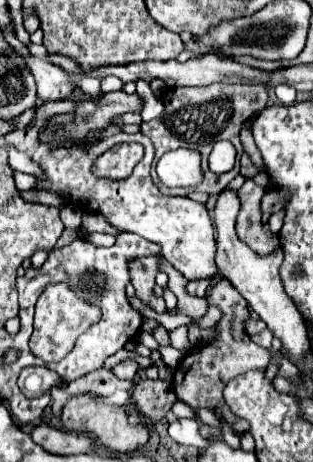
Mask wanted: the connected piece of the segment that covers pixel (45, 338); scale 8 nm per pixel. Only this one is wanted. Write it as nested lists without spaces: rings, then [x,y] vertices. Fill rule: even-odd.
[[[66,283],[48,285],[36,303],[30,349],[44,363],[58,363],[60,359],[64,359],[64,355],[68,355],[68,351],[72,351],[76,339],[84,331],[88,331],[88,327],[92,327],[92,323],[96,323],[98,319],[100,319],[100,309],[78,299]]]

